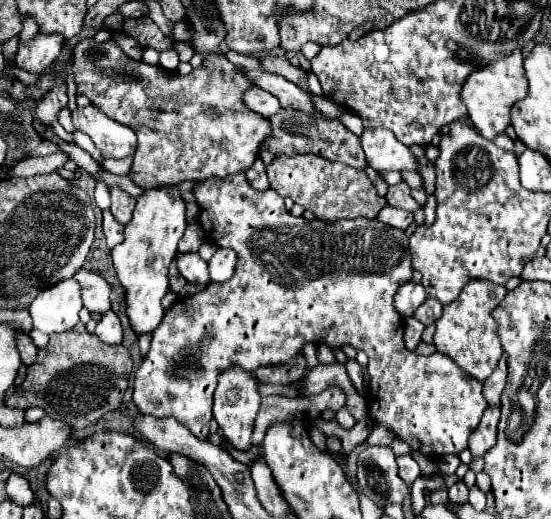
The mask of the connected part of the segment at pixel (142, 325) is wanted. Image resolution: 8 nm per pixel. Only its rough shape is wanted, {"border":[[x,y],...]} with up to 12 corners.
{"border":[[173,186],[137,198],[111,250],[135,334],[165,314],[167,268],[185,232]]}

